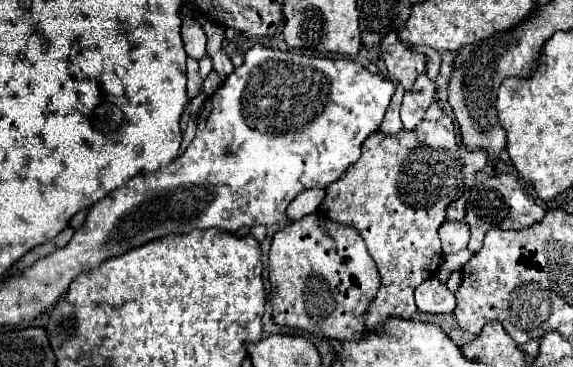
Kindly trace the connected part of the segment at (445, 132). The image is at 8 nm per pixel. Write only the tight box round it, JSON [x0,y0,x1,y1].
[319,103,487,331]

